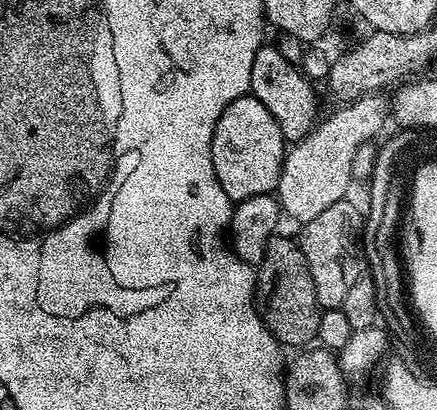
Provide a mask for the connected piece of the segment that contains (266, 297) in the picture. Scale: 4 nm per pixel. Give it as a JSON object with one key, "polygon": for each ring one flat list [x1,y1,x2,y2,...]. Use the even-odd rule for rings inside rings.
{"polygon":[[275,236,265,245,263,260,255,268,257,314,282,347,305,348,317,337,322,308,317,303,315,280,311,280,311,268,307,268,300,245,294,239,292,242,281,237]]}

